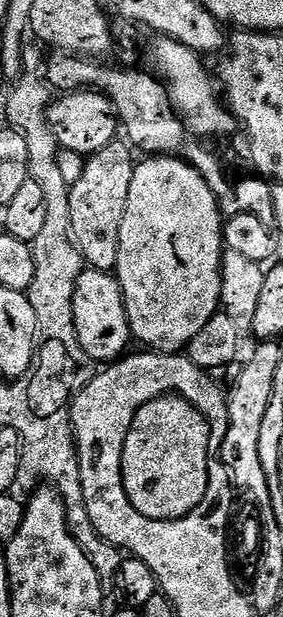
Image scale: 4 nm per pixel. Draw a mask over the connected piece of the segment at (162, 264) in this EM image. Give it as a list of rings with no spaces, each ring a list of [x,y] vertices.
[[[146,156],[135,165],[132,176],[132,188],[128,188],[128,208],[124,208],[124,220],[120,220],[120,256],[116,277],[126,305],[126,315],[130,321],[130,333],[135,339],[143,342],[143,347],[159,354],[176,354],[185,351],[190,342],[212,320],[214,314],[220,310],[220,276],[222,275],[222,255],[224,253],[223,223],[224,214],[219,207],[218,198],[208,188],[204,177],[188,161],[178,156]]]

